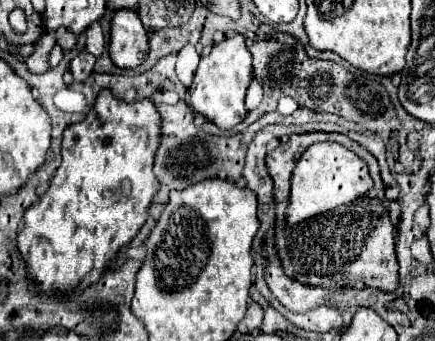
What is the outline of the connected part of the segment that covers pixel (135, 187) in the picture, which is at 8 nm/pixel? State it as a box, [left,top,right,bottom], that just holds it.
[18,89,162,293]

